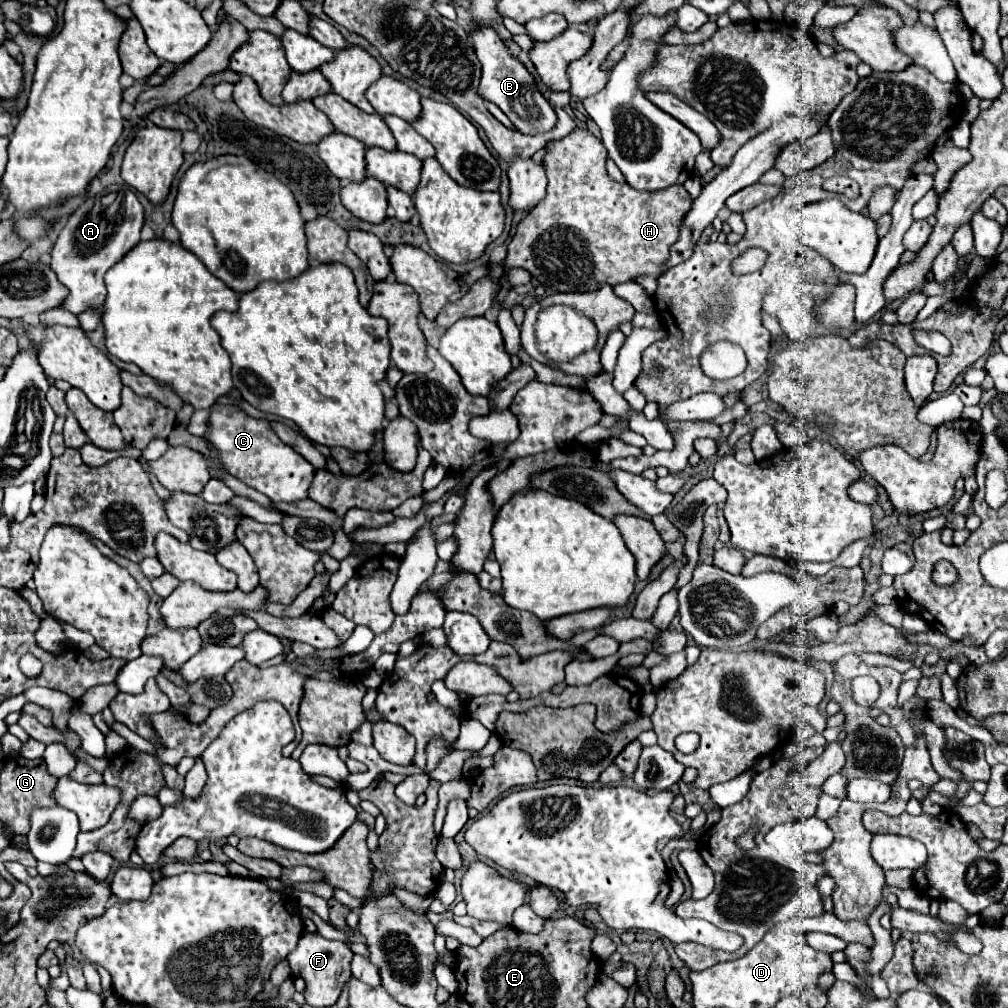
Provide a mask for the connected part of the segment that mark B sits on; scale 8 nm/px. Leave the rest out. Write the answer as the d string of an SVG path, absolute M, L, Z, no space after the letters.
M492 26L474 28L470 32L470 36L474 42L476 56L482 64L482 80L480 80L482 98L494 102L510 118L510 122L514 124L514 128L518 132L530 134L530 136L550 132L558 120L556 112L550 106L550 102L536 88L536 82L534 82L532 74L526 70L526 66L506 52L504 42L498 38L498 34L492 30Z

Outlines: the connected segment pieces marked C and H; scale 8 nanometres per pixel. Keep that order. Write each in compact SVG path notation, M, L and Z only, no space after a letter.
M216 404L210 414L210 442L218 448L220 460L232 476L246 486L266 494L272 502L298 502L308 498L316 468L288 444L284 444L266 420L256 420L234 406Z
M572 130L560 140L546 144L542 166L548 176L548 194L520 224L518 232L508 246L508 256L502 262L508 268L524 268L544 288L546 294L554 292L584 292L598 290L600 284L622 284L636 280L642 274L658 278L670 256L670 246L680 236L682 220L686 218L692 198L684 186L676 184L666 190L642 192L626 184L618 184L606 172L606 148L590 130Z

